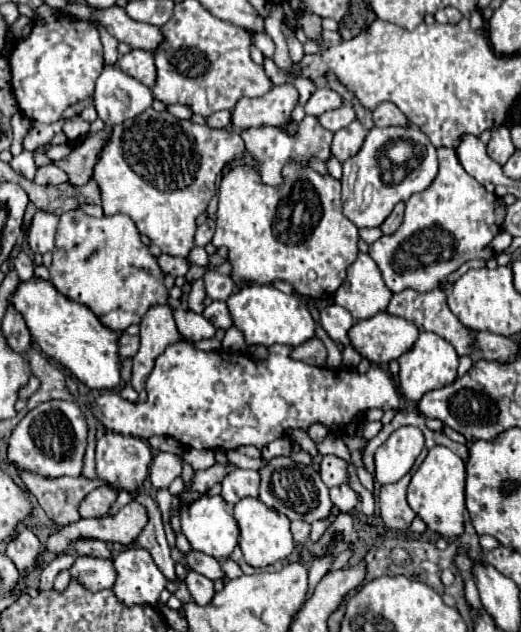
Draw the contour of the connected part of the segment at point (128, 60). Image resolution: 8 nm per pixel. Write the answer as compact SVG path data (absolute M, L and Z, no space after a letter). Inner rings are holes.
M132 49L130 53L122 55L118 59L118 69L122 69L126 75L138 79L140 83L144 83L146 87L154 87L156 81L156 65L154 65L154 57L150 51L142 51L142 49Z

